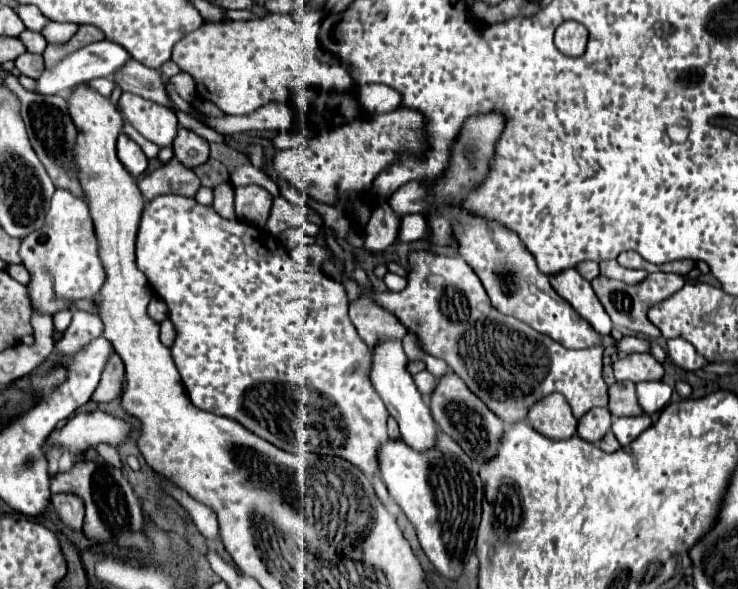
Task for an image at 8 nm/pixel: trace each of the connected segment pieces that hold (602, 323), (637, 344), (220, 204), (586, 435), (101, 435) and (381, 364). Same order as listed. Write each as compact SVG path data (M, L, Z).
M575 269L559 272L551 277L551 287L573 305L573 309L579 313L581 319L585 319L595 331L601 331L603 335L611 333L611 319L603 306L593 293L591 283L583 279Z
M623 337L619 341L619 353L649 353L651 341L645 337Z
M221 183L217 187L213 187L213 205L215 211L223 217L223 219L237 219L235 209L233 209L233 187L229 183Z
M595 409L583 415L577 423L577 435L587 443L597 443L611 429L611 413L607 409Z
M103 411L79 413L67 421L67 425L59 431L53 431L45 443L45 451L49 443L59 443L63 449L71 453L83 453L89 447L97 447L99 443L109 443L113 447L121 445L131 433L129 421L115 419Z
M389 339L387 343L381 343L377 349L371 349L373 353L373 367L371 367L371 381L379 393L379 397L383 399L385 407L389 409L391 417L399 423L401 429L401 439L415 451L425 453L431 447L435 447L437 441L437 425L431 419L431 411L429 405L425 403L425 399L419 395L413 377L407 373L407 355L403 353L403 347L399 341Z

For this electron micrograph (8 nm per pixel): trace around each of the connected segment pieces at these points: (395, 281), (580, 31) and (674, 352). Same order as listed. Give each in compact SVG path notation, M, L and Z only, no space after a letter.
M387 273L387 275L383 277L383 281L385 281L385 285L387 285L389 291L403 291L405 285L407 285L407 279L405 279L405 277L399 277L399 275L395 275L395 273Z
M565 21L559 25L555 31L555 45L561 53L569 57L579 57L585 53L585 43L587 43L587 29L581 23L575 21Z
M669 339L669 359L685 371L697 371L707 365L707 359L703 359L685 339Z

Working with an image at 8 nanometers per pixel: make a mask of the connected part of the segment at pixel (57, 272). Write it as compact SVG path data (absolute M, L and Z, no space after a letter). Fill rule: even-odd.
M55 189L43 227L23 239L19 255L31 273L31 283L27 285L31 305L41 313L53 315L59 309L69 309L77 299L93 299L105 279L87 203L67 189Z

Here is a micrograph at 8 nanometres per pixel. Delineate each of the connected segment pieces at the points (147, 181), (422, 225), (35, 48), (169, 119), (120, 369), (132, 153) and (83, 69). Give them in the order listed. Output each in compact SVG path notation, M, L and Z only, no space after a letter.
M171 159L161 169L143 175L139 181L139 189L145 197L145 201L151 201L159 195L185 195L193 197L199 189L199 179L193 173L193 169L183 167L177 159Z
M421 213L401 217L401 223L399 223L399 241L401 243L423 239L423 235L427 235L427 221L423 219Z
M23 31L23 35L19 35L19 39L29 53L43 53L45 51L45 45L47 45L45 39L43 39L43 35L39 35L35 31Z
M123 93L119 99L123 117L151 143L167 147L173 143L179 123L173 109L147 101L133 93Z
M117 353L109 355L107 365L103 369L103 375L101 375L101 383L93 393L93 401L95 403L109 403L109 401L117 399L121 395L123 375L125 375L125 367L123 367L121 357Z
M121 133L119 139L117 139L117 157L119 157L121 165L133 177L141 177L145 173L145 169L147 169L147 157L145 157L145 153L125 133Z
M103 39L99 43L91 43L91 45L87 45L87 47L79 49L79 51L69 53L67 57L63 57L53 67L45 69L41 73L41 77L35 81L33 91L39 93L39 95L65 95L73 87L77 87L79 83L89 83L91 79L97 79L97 77L113 77L113 71L123 67L123 63L127 59L129 59L127 51L123 51L123 47L119 47L117 43L111 43L107 39Z

